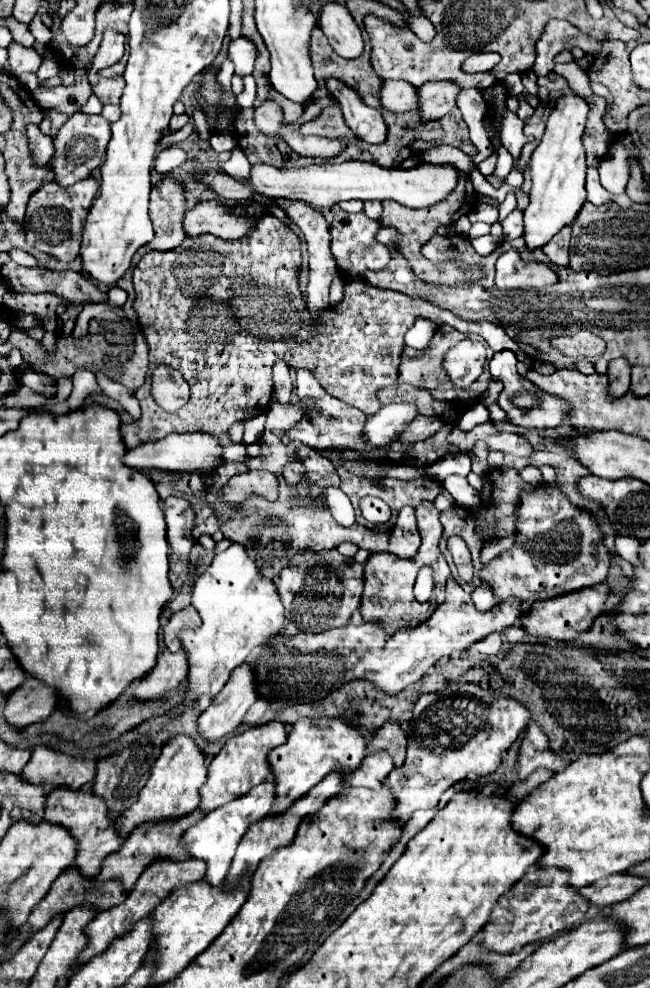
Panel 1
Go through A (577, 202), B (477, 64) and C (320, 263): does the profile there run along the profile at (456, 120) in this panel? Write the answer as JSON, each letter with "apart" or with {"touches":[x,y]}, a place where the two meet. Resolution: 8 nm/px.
{"A":"apart","B":"apart","C":"apart"}

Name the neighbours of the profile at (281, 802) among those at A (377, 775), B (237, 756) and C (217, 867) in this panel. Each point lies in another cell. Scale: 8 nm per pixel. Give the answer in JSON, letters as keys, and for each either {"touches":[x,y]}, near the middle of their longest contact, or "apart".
{"A":{"touches":[358,765]},"B":{"touches":[270,751]},"C":{"touches":[274,795]}}

